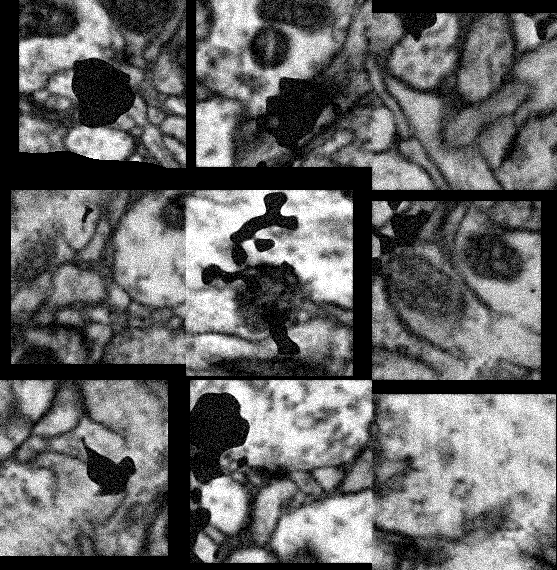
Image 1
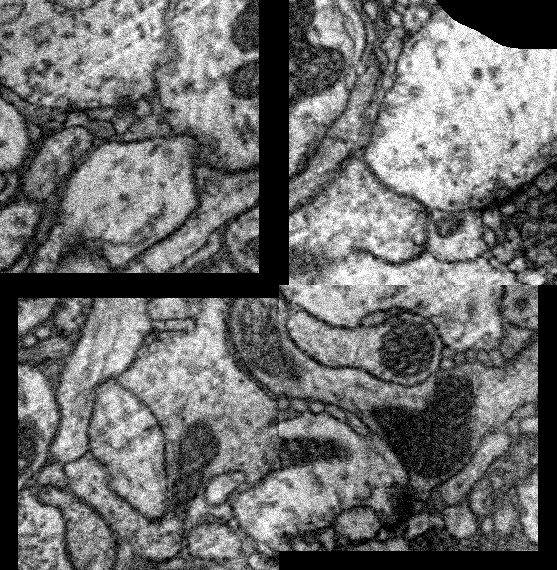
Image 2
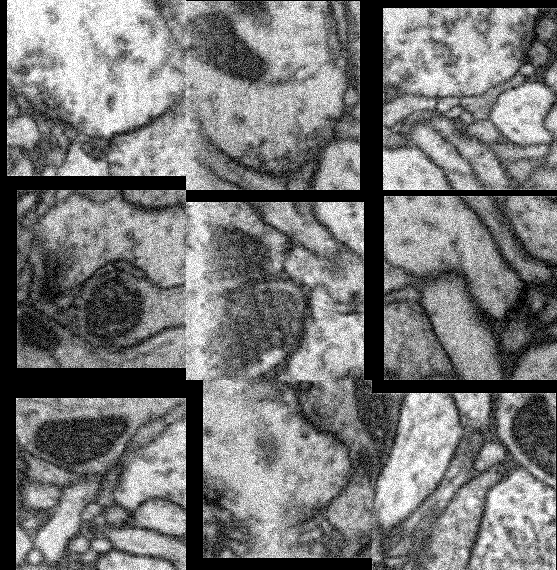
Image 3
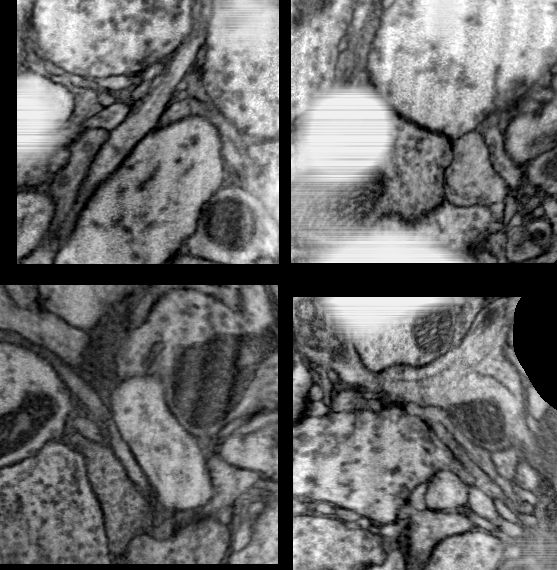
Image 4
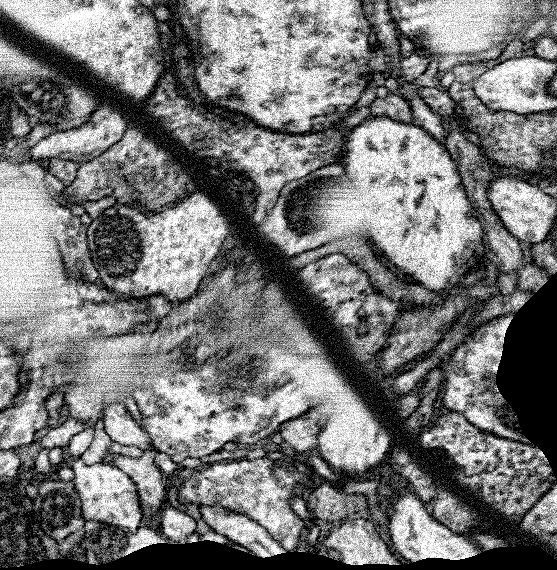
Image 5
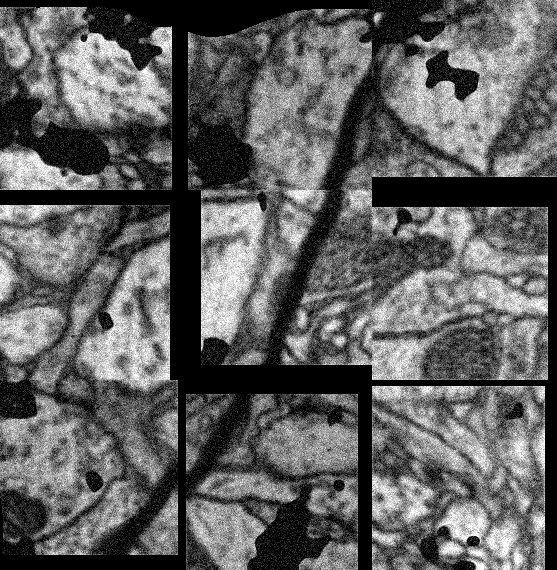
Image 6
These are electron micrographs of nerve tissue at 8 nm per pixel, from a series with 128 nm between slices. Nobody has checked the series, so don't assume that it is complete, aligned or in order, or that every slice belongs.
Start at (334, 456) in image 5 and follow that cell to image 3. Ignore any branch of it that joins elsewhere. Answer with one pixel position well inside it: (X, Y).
(428, 427)

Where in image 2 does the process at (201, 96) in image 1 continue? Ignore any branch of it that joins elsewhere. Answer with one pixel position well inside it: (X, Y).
(153, 126)

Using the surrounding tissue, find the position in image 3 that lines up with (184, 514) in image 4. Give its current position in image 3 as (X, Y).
(378, 569)

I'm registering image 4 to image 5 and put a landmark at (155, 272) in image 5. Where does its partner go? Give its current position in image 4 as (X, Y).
(399, 355)

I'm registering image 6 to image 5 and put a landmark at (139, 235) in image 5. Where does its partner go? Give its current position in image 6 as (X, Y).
(436, 356)

